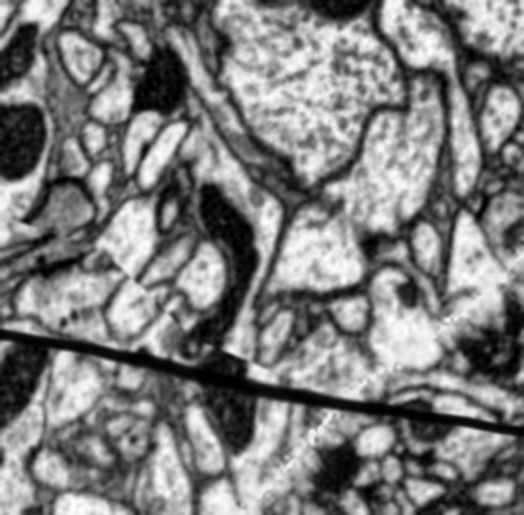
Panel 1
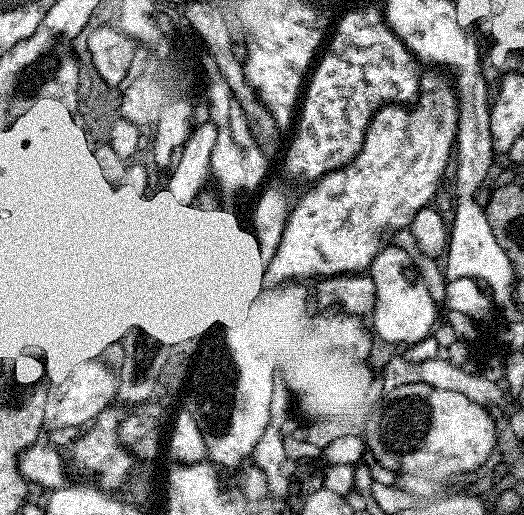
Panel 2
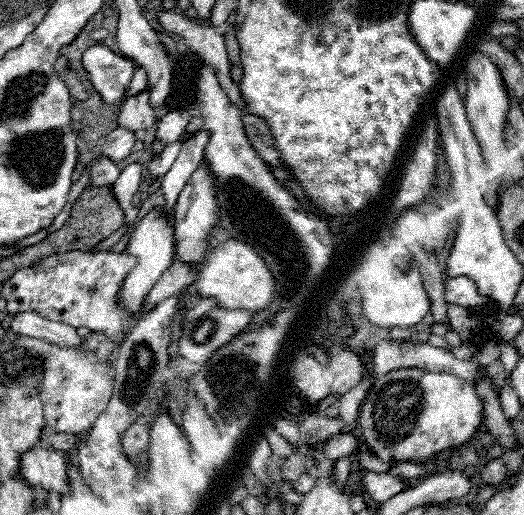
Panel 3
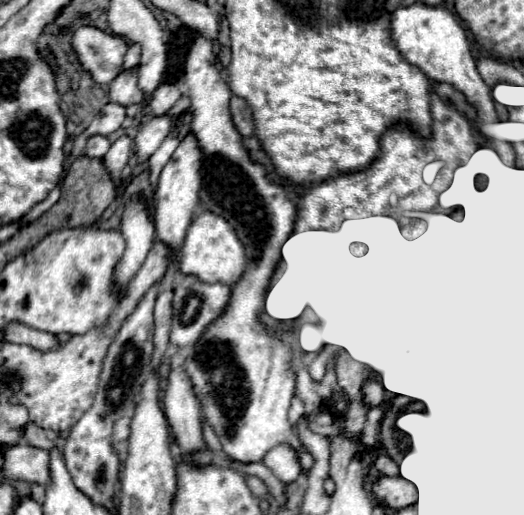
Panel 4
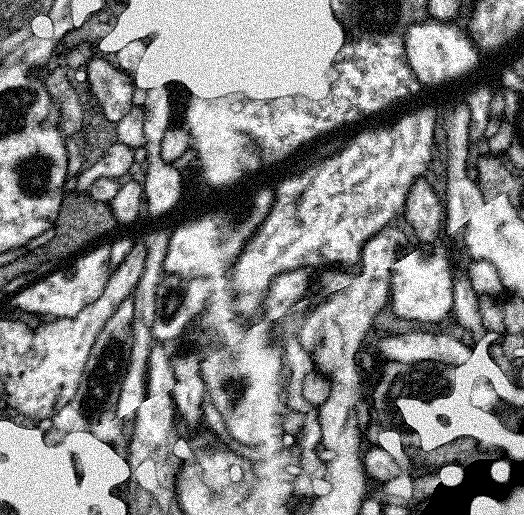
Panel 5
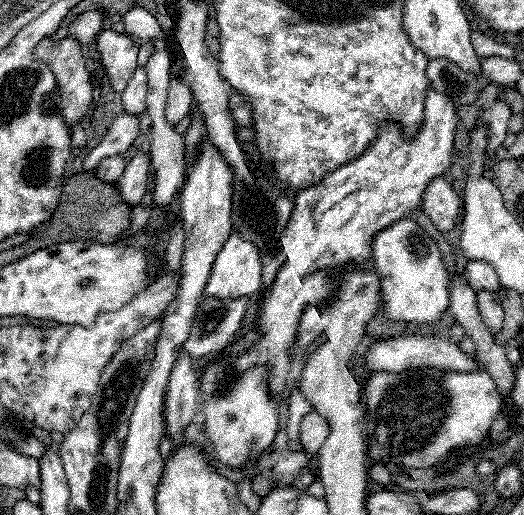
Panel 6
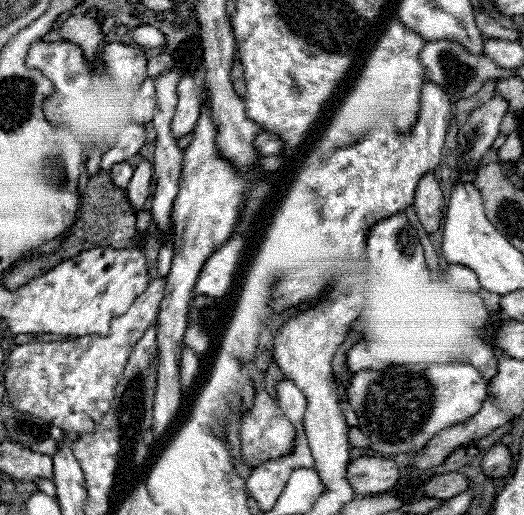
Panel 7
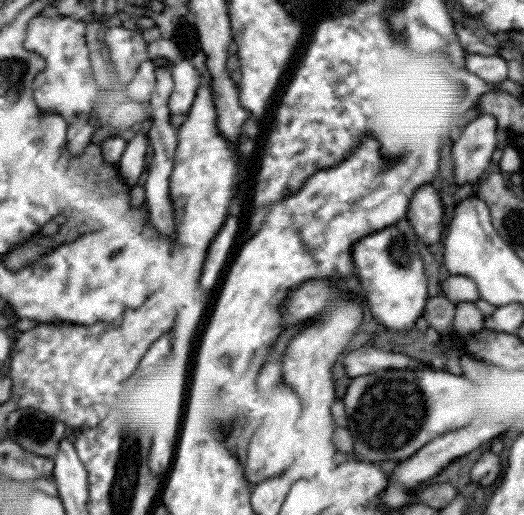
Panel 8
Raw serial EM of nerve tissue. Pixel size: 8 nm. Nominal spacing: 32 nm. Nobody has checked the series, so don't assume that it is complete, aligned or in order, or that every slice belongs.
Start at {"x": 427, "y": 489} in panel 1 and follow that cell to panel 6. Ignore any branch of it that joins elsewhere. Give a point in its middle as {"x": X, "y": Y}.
{"x": 389, "y": 508}

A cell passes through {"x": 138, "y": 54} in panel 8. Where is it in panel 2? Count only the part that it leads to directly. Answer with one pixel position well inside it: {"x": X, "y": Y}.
{"x": 114, "y": 55}

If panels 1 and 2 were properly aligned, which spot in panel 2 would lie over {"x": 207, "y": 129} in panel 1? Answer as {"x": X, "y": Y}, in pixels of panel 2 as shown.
{"x": 239, "y": 132}

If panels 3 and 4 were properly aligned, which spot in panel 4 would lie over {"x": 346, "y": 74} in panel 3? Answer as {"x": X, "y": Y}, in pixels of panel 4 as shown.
{"x": 326, "y": 67}

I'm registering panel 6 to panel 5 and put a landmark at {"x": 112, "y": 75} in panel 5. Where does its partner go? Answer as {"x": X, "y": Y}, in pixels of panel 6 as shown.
{"x": 116, "y": 42}

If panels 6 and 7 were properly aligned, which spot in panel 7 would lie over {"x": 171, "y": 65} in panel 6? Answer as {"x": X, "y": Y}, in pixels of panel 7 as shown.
{"x": 182, "y": 81}

